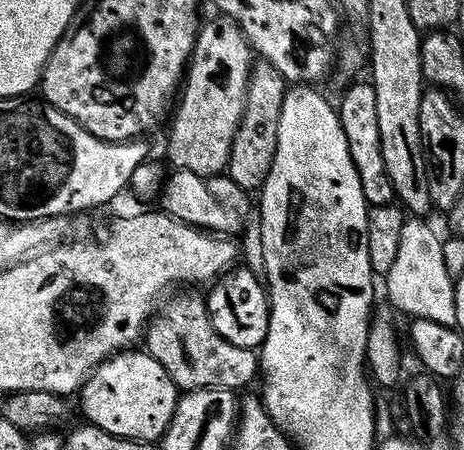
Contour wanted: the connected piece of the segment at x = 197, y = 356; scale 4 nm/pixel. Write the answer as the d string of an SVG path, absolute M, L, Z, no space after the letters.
M201 293L178 294L168 299L162 307L159 305L145 325L144 349L164 364L168 376L172 376L182 392L208 388L238 392L253 378L255 381L260 370L260 358L255 351L228 344L228 340L212 328L206 300Z

